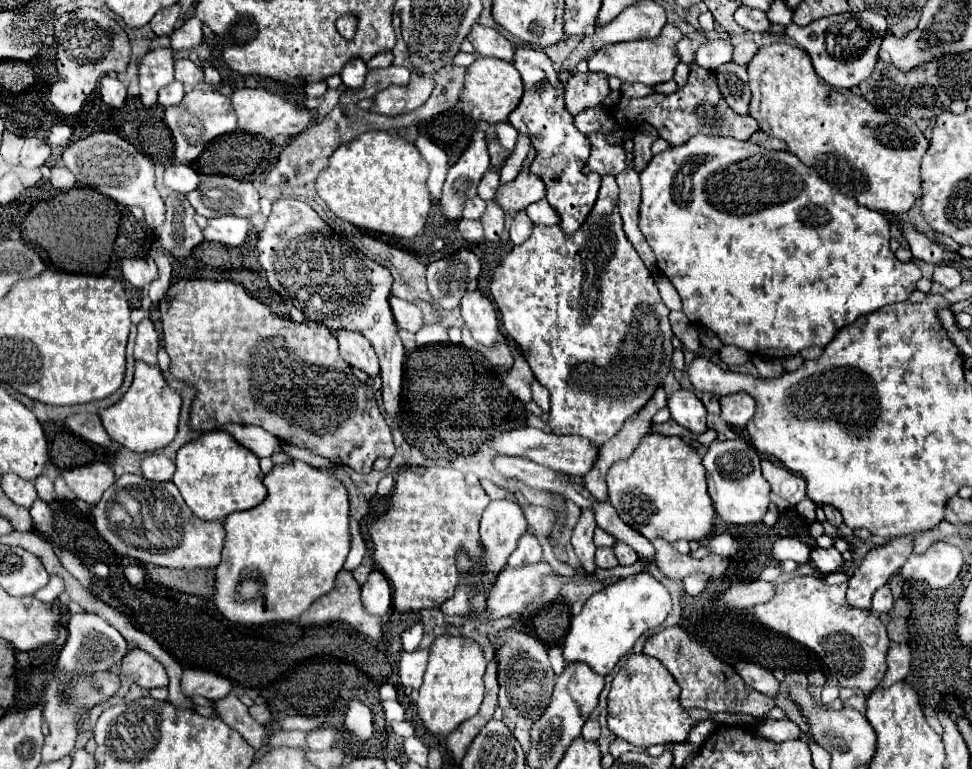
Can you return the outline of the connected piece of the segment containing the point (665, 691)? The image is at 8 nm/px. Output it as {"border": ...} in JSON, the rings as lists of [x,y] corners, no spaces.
{"border":[[[632,654],[612,680],[612,688],[608,694],[608,728],[628,744],[638,748],[648,748],[654,744],[686,742],[692,726],[696,726],[702,720],[712,720],[718,726],[724,724],[724,726],[748,728],[756,724],[752,716],[706,714],[706,710],[686,710],[680,706],[678,696],[680,696],[680,686],[676,686],[676,680],[660,660],[650,658],[646,654]]]}

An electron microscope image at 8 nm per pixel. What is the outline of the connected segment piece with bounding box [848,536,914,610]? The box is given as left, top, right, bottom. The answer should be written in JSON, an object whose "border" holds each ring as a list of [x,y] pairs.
{"border":[[[902,536],[870,550],[850,578],[848,586],[850,606],[868,610],[876,588],[884,586],[890,580],[890,574],[896,574],[904,566],[904,562],[912,554],[912,548],[914,538]]]}

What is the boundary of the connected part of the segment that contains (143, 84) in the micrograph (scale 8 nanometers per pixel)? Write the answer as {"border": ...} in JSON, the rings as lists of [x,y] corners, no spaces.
{"border":[[[160,48],[148,52],[140,64],[140,100],[146,108],[156,104],[158,90],[174,80],[172,50]]]}

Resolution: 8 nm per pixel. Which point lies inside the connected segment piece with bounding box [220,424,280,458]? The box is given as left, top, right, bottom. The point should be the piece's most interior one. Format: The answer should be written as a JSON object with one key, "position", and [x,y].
{"position":[255,438]}

